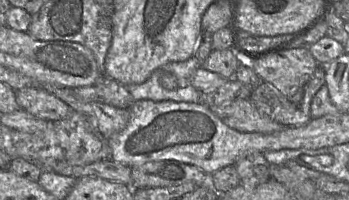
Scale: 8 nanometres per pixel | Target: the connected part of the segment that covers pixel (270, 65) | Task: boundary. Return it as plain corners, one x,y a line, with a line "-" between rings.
306,48
283,50
250,64
261,82
274,86
294,103
302,100
304,87
319,66

